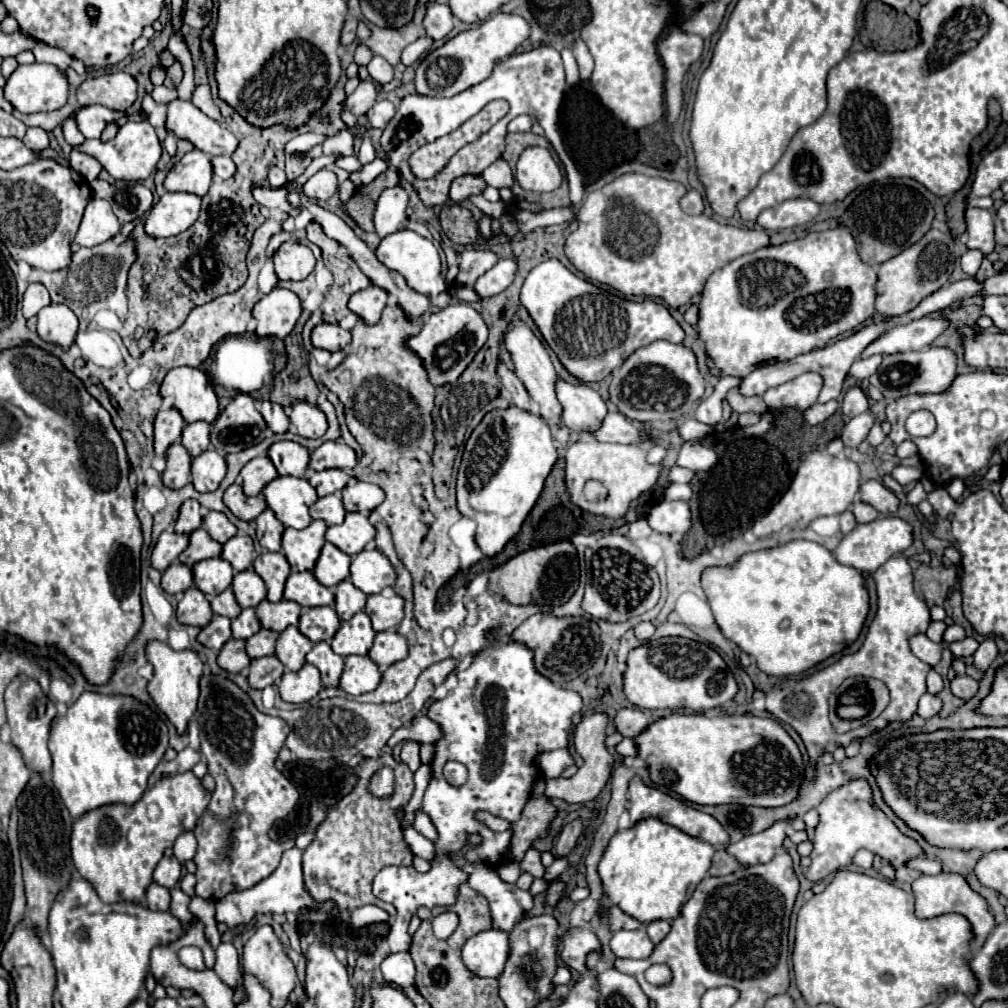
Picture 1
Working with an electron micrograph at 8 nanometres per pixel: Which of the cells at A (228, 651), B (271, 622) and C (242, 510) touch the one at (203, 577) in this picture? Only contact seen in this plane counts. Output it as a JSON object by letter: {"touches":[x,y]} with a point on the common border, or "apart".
{"A":"apart","B":"apart","C":"apart"}

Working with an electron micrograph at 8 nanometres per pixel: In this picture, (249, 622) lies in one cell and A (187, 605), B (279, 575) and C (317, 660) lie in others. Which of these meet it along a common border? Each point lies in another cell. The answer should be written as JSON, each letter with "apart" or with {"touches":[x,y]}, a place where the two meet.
{"A":"apart","B":"apart","C":"apart"}

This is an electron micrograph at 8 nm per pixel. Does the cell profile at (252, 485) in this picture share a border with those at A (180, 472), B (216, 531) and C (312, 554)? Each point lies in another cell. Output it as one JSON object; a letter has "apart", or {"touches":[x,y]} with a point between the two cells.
{"A":"apart","B":"apart","C":"apart"}

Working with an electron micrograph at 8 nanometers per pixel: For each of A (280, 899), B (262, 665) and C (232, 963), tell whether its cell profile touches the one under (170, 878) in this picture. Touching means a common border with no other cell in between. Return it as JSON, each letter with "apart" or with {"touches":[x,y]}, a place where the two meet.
{"A":"apart","B":"apart","C":"apart"}

